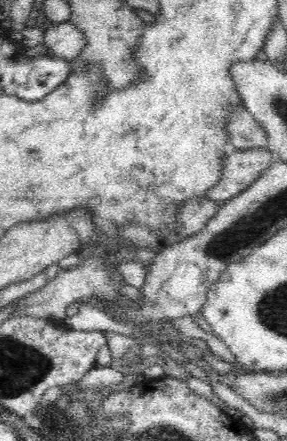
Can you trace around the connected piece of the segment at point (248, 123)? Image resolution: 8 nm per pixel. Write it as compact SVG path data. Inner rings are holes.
M244 108L230 110L226 131L228 131L228 144L222 148L225 149L226 154L236 149L250 150L250 148L267 148L268 146L268 133L262 130L262 125Z

